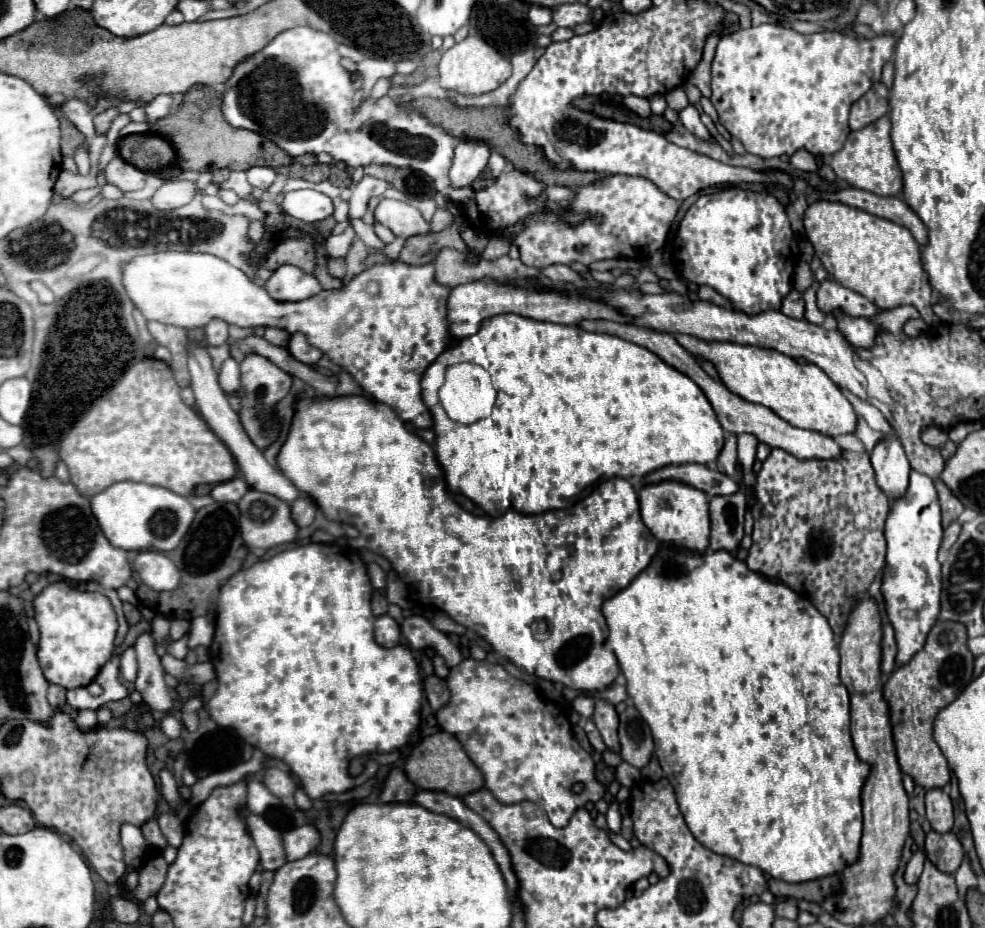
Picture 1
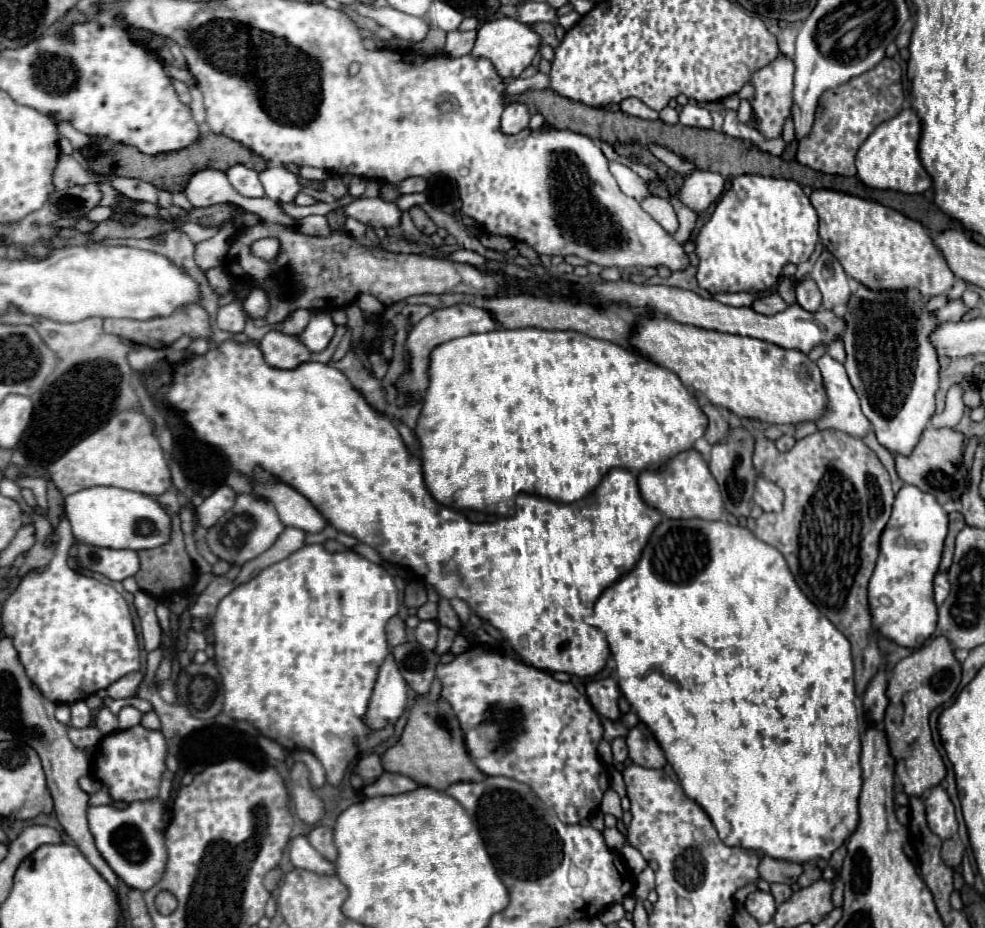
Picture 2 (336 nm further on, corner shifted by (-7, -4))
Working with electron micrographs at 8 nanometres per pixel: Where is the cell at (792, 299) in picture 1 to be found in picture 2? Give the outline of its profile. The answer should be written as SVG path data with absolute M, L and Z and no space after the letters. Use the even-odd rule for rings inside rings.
M773 292L773 294L769 294L769 296L763 296L763 298L753 300L751 308L753 308L755 312L759 312L759 314L767 314L767 316L771 316L771 314L783 312L783 310L787 308L787 304L785 304L785 300L783 300L779 294Z

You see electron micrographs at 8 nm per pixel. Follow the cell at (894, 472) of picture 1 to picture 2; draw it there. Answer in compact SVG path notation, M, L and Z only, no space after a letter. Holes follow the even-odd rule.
M861 284L859 290L851 294L843 320L843 342L847 352L845 370L861 400L863 414L873 424L877 440L889 452L901 452L903 456L907 456L921 438L921 432L925 430L929 418L935 414L935 394L939 388L939 356L937 348L929 340L929 336L937 328L937 320L933 312L927 310L927 298L915 288L891 292L871 290Z

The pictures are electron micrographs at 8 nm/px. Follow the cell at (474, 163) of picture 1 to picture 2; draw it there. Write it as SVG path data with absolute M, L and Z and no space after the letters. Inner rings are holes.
M511 102L511 104L507 104L507 108L501 116L501 130L505 134L517 134L529 126L529 118L531 118L531 112L529 112L527 104Z

